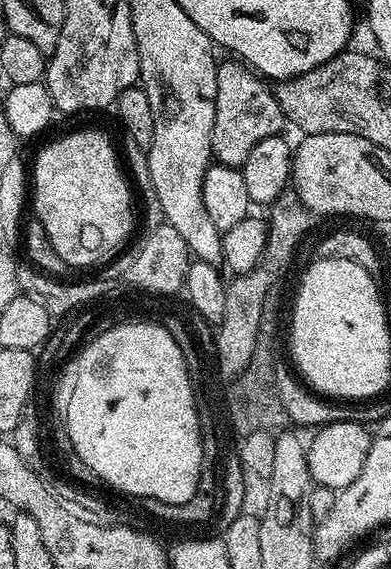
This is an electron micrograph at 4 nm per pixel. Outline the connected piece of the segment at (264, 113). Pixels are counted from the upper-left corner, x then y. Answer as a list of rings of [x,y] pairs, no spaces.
[[[239,60],[228,61],[232,62],[221,61],[216,67],[218,88],[212,129],[212,156],[221,166],[239,168],[244,165],[246,156],[250,156],[254,144],[266,140],[266,136],[274,136],[283,131],[286,119],[273,87],[251,66]]]

